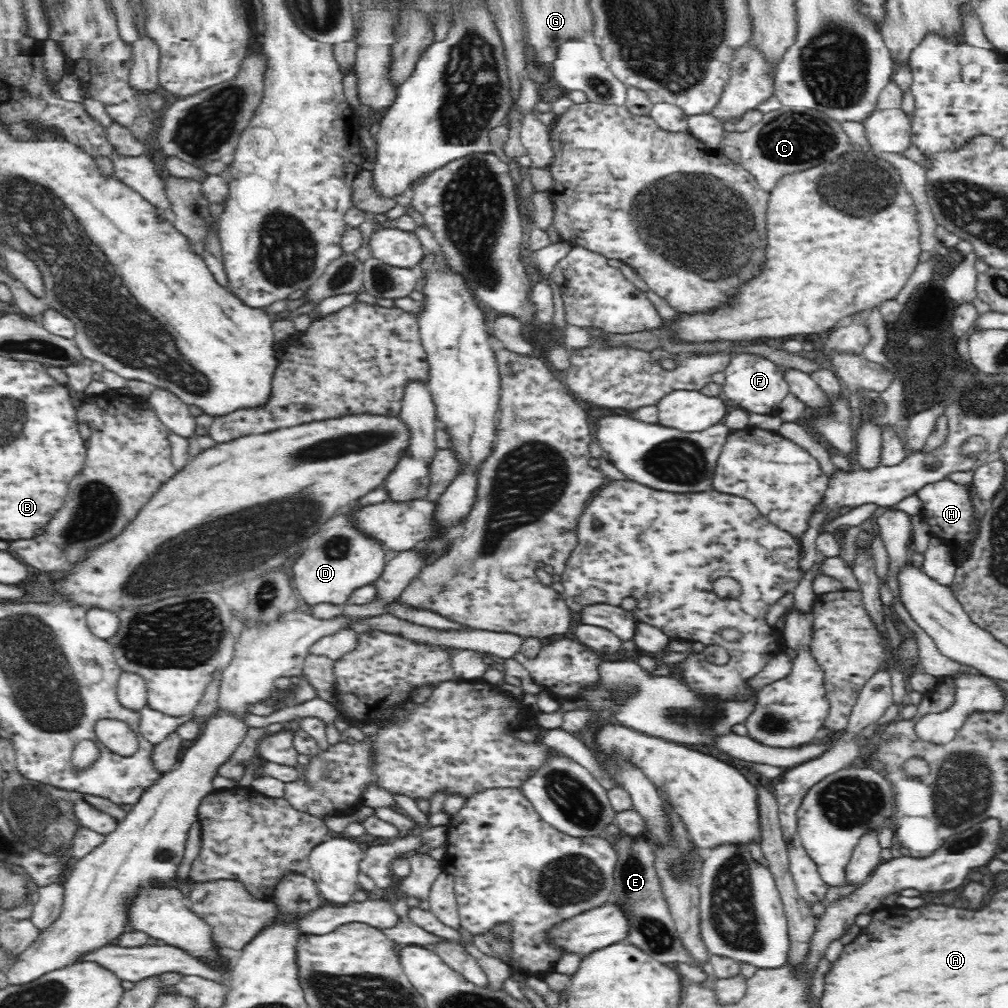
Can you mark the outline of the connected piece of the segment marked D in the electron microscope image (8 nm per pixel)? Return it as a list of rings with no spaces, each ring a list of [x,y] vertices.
[[[340,514],[326,524],[318,528],[316,534],[312,534],[310,539],[306,540],[306,547],[301,551],[290,572],[290,578],[301,605],[307,610],[310,607],[316,607],[317,604],[328,603],[339,607],[346,604],[353,590],[366,585],[372,585],[383,573],[386,564],[386,558],[382,545],[376,540],[367,539],[367,536],[360,535],[360,532],[350,528],[346,524],[346,514]]]

